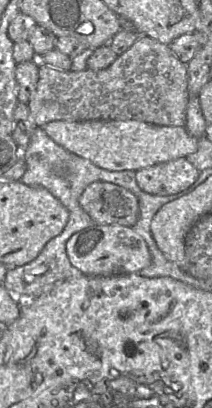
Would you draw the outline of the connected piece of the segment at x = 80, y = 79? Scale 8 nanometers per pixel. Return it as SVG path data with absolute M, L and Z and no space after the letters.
M140 35L135 43L107 68L100 70L62 71L40 64L37 87L26 104L33 121L42 127L51 121L139 120L158 126L185 126L189 102L186 64L182 63L168 45Z

